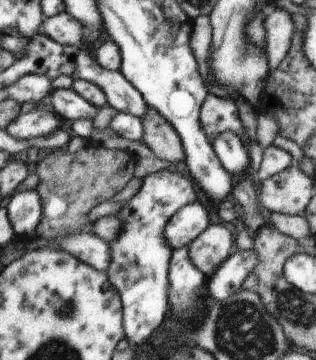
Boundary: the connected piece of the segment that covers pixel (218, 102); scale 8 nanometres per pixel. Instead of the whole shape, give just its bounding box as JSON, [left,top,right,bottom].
[202,95,244,140]

